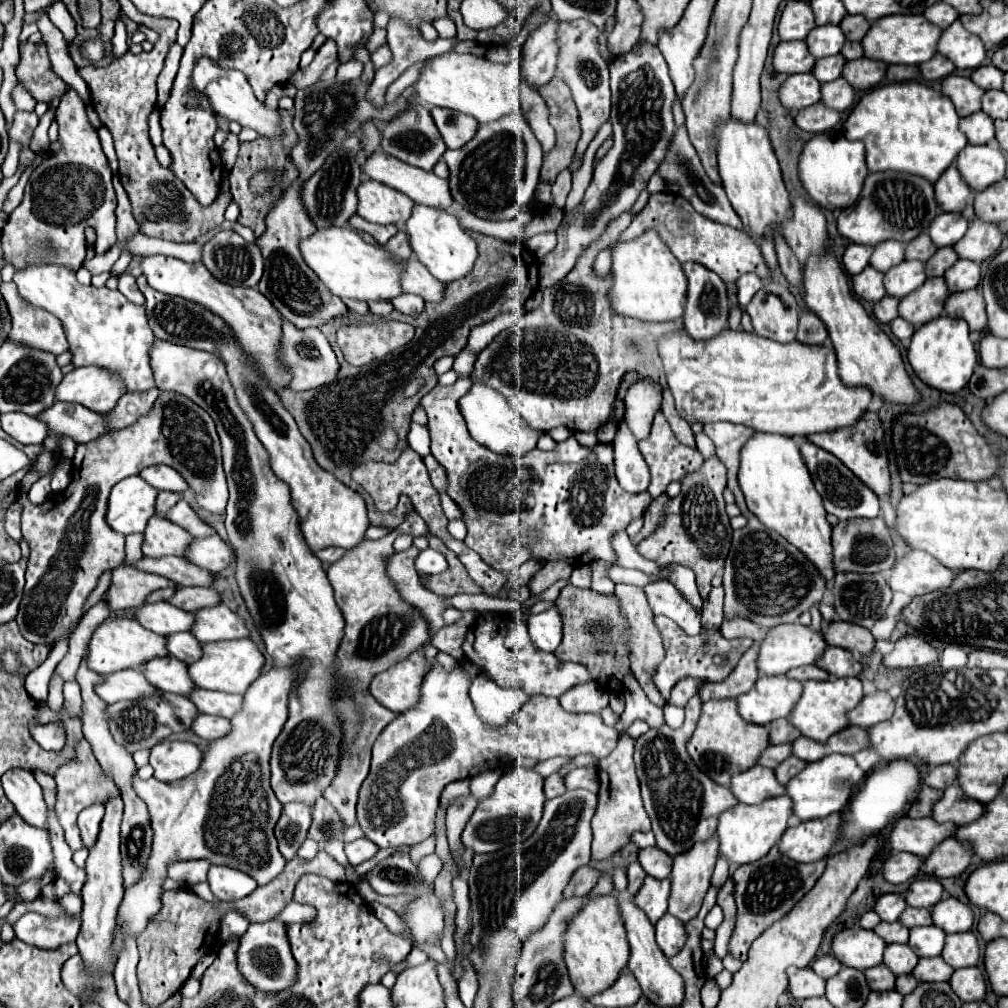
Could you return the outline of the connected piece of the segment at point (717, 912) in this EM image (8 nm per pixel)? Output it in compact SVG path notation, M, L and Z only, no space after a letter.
M715 905L711 911L709 911L709 915L707 915L707 919L705 919L705 925L709 927L709 929L717 929L721 923L723 923L723 911L721 911L721 907L719 905Z

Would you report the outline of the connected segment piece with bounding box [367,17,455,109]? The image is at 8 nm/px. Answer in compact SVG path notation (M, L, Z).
M391 17L389 23L387 23L387 43L389 43L389 47L391 47L393 59L391 59L389 65L385 65L385 67L381 67L381 69L375 71L375 79L373 79L371 89L369 89L369 93L367 93L369 101L371 101L377 109L381 109L381 105L385 103L385 101L383 101L383 95L385 95L387 87L389 87L405 69L409 69L411 65L415 65L415 63L419 63L419 61L423 61L423 59L431 59L431 57L435 57L435 55L441 55L441 53L445 53L447 49L451 51L453 45L455 45L453 39L441 39L441 37L435 39L435 41L427 41L427 39L421 35L421 31L411 29L409 23L405 23L405 21L399 19L399 17L397 17L397 19Z

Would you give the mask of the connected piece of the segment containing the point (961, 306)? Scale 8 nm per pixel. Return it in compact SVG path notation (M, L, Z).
M977 289L949 295L949 299L945 303L945 311L949 317L965 319L969 323L971 331L983 331L987 327L983 295Z

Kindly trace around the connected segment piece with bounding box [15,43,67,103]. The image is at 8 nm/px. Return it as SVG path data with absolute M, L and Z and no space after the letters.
M45 43L21 45L21 63L17 65L17 81L27 89L37 101L51 101L55 95L59 97L67 85L59 79L49 63Z

